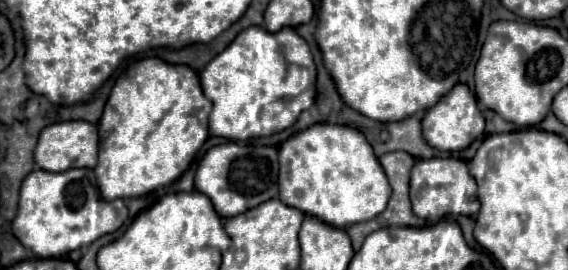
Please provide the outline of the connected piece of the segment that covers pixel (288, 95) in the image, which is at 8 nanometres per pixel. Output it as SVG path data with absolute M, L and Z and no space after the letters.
M260 26L242 30L234 42L200 72L204 96L210 100L208 136L248 140L286 130L316 96L316 66L312 52L294 28L266 32Z

